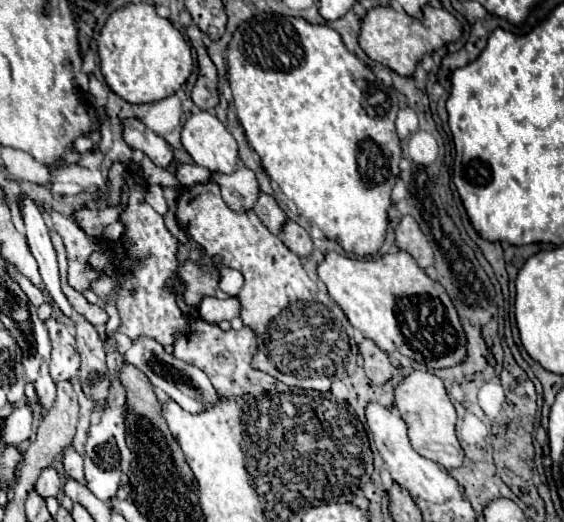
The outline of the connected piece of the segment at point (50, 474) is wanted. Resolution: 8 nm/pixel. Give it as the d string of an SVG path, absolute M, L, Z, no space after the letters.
M45 468L37 480L37 486L35 486L35 492L41 496L41 498L51 498L51 496L57 496L61 490L61 478L57 476L57 472L53 468Z

